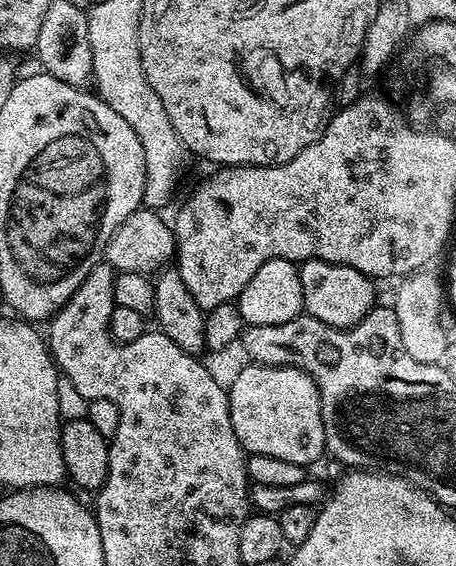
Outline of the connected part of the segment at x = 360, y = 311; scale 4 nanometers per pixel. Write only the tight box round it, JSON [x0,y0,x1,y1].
[298,259,376,328]

